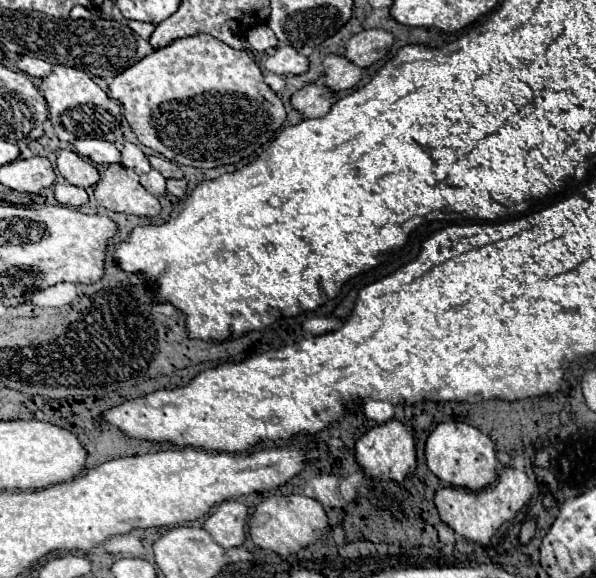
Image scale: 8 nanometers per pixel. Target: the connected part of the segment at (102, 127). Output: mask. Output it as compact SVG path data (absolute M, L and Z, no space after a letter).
M60 64L54 66L50 76L42 78L38 88L48 102L50 122L60 140L74 142L76 138L102 138L108 142L124 142L120 104L108 98L106 92L86 72Z

